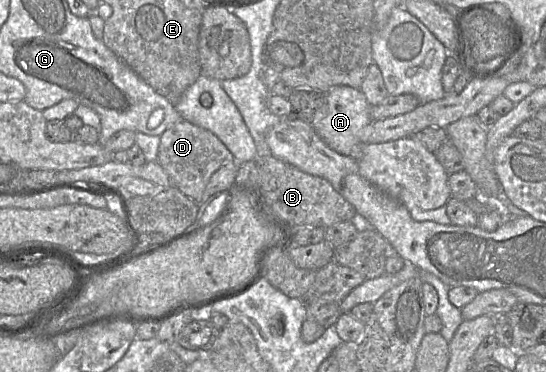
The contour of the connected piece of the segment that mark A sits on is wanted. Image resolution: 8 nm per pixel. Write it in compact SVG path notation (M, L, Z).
M333 86L325 93L325 104L317 111L314 128L323 141L339 154L361 157L361 135L366 127L373 122L370 114L371 105L361 89L350 86Z

